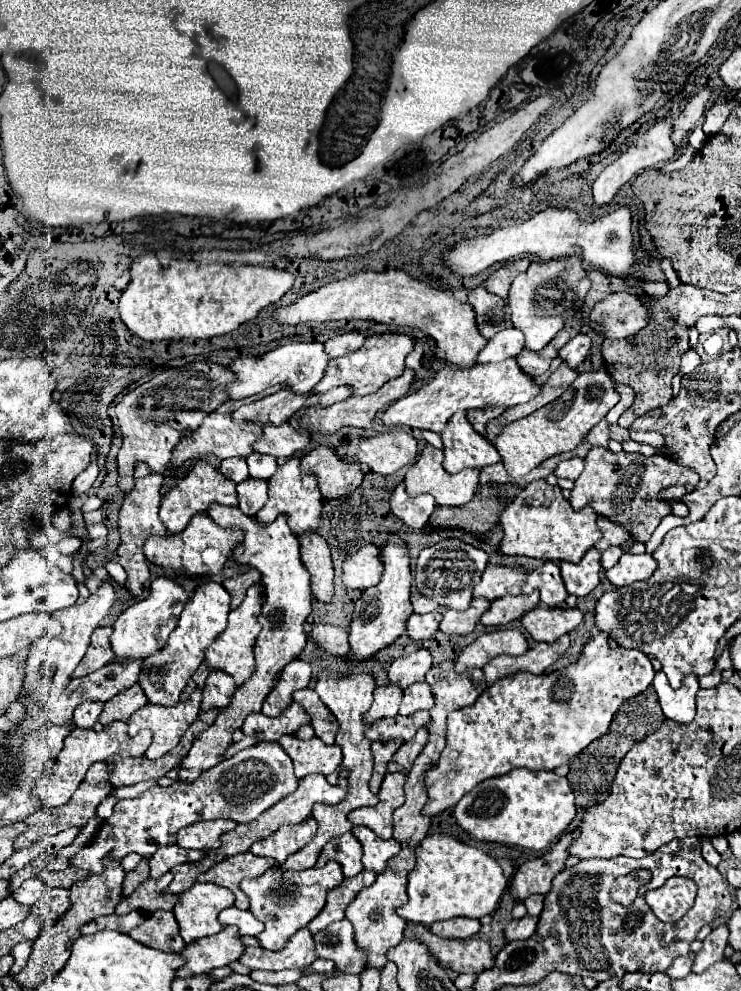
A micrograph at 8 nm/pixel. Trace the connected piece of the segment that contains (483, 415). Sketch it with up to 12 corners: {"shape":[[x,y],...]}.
{"shape":[[505,408],[469,410],[467,420],[479,434],[489,420],[501,416]]}

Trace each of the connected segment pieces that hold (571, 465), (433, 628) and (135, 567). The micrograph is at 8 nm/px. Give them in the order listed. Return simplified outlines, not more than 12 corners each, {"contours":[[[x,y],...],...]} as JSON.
{"contours":[[[583,458],[559,462],[557,478],[577,480],[583,472]],[[439,610],[425,616],[411,614],[407,636],[415,642],[427,640],[441,622]],[[137,464],[119,512],[119,564],[131,596],[143,592],[143,544],[165,536],[159,520],[165,476]]]}

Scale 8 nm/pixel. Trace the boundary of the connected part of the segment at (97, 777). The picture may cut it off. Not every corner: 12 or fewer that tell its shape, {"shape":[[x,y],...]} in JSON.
{"shape":[[93,764],[61,808],[23,820],[15,850],[67,828],[83,828],[111,794],[109,768]]}

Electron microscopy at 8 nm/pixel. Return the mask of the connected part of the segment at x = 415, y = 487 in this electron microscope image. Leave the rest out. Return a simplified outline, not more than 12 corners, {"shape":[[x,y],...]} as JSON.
{"shape":[[425,446],[407,470],[409,496],[431,494],[439,506],[467,504],[479,470],[447,474],[443,450]]}

